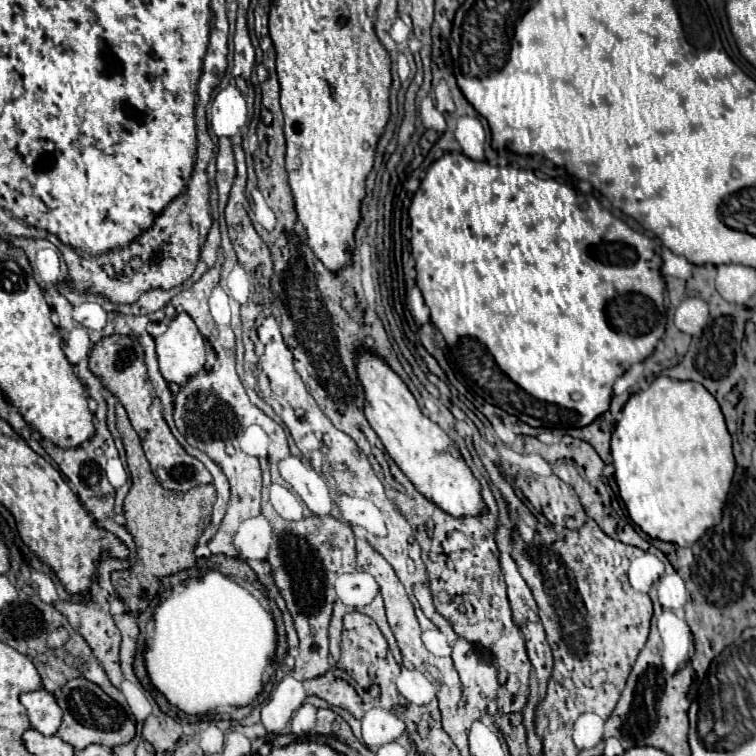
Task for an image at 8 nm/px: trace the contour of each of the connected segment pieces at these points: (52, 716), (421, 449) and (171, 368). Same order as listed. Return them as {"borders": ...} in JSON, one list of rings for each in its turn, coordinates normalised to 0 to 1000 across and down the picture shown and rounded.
{"borders":[[[[46,913],[46,915],[36,915],[28,918],[28,931],[36,937],[38,942],[38,952],[41,952],[41,963],[52,966],[57,974],[70,974],[83,952],[83,939],[78,937],[73,921],[62,913]]],[[[488,466],[472,471],[472,495],[483,513],[483,550],[496,574],[504,579],[512,601],[546,638],[546,643],[602,685],[644,680],[636,640],[615,614],[604,587],[575,558],[560,550],[536,505],[501,471]]],[[[247,413],[234,415],[205,452],[210,489],[221,505],[242,511],[271,481],[271,447]]]]}

